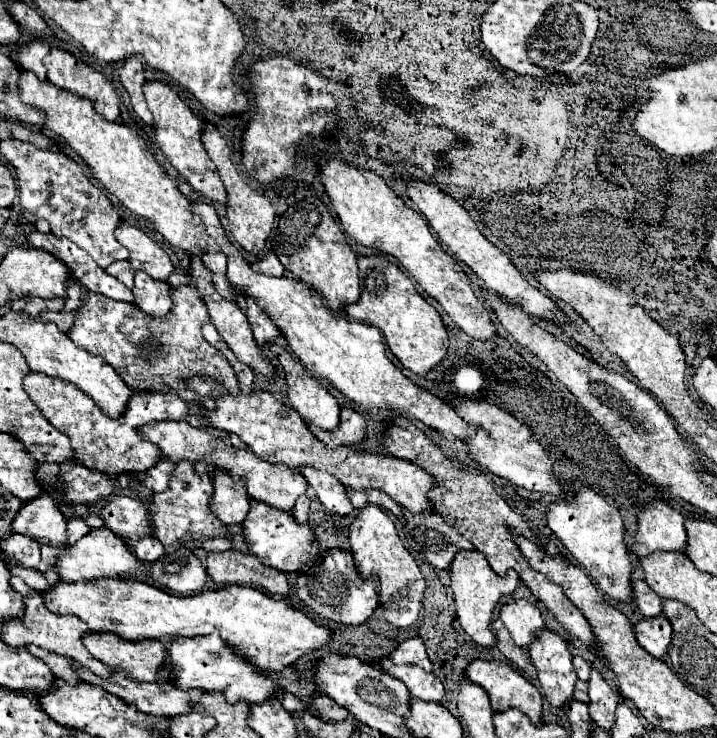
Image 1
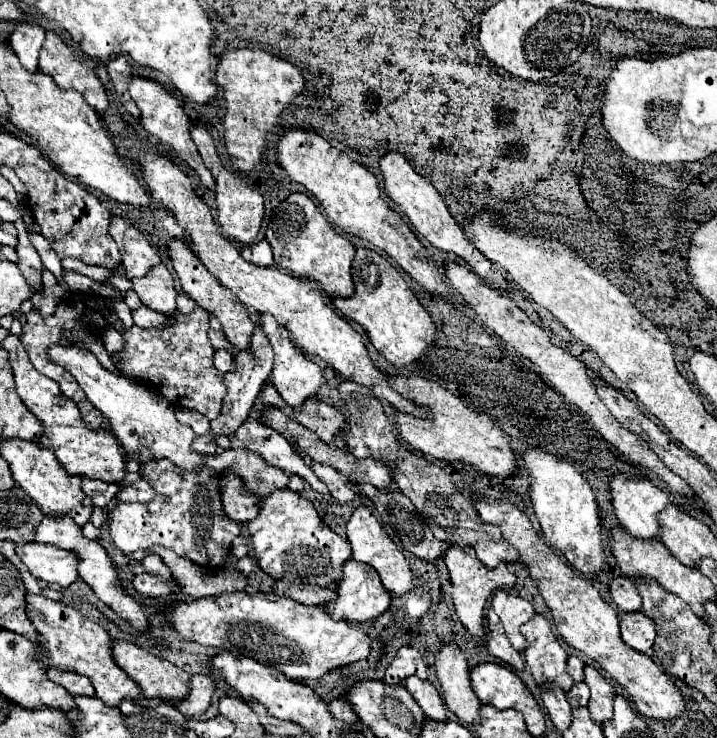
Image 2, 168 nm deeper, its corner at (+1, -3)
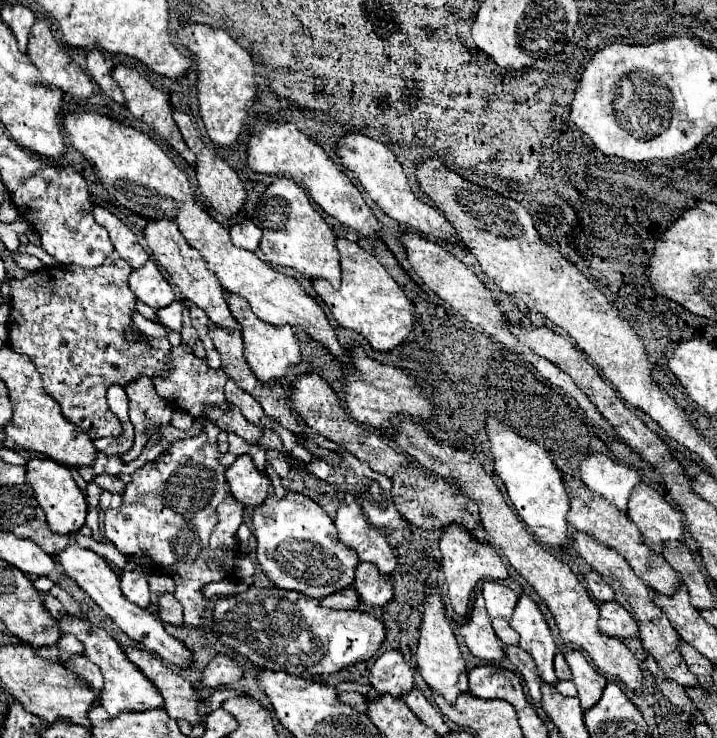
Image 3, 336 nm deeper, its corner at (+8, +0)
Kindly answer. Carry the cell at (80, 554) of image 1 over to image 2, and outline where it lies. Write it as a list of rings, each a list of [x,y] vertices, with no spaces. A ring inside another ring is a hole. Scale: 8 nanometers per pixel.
[[[24,543],[16,545],[16,553],[36,579],[56,583],[62,589],[70,587],[74,581],[80,579],[76,551],[66,551],[42,543]]]

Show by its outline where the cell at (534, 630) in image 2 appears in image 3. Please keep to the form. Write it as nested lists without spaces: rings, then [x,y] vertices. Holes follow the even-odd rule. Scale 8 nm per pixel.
[[[527,594],[519,596],[509,624],[519,634],[519,646],[523,646],[523,650],[535,660],[543,680],[547,684],[555,684],[557,676],[553,672],[553,656],[557,646],[543,612]]]

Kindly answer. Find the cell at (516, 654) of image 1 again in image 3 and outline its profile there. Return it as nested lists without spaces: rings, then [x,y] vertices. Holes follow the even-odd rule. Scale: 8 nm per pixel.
[[[481,592],[475,594],[475,602],[471,612],[467,614],[467,622],[457,626],[459,634],[463,636],[469,652],[481,660],[501,660],[505,658],[503,654],[503,642],[497,640],[491,620],[485,610],[485,602]]]

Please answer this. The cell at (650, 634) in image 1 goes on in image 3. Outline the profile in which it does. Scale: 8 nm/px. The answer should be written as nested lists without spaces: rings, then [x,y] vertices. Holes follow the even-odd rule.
[[[615,600],[603,602],[599,606],[599,628],[601,632],[619,640],[633,638],[639,632],[639,626],[635,624],[633,616]]]

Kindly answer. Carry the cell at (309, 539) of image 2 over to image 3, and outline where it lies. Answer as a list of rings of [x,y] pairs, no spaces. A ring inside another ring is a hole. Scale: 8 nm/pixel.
[[[287,492],[283,498],[269,496],[261,506],[255,508],[253,514],[253,528],[257,536],[257,562],[267,578],[283,590],[295,590],[309,598],[321,600],[329,594],[335,594],[343,588],[349,588],[355,580],[355,568],[359,566],[359,556],[355,550],[347,548],[339,536],[333,520],[325,514],[325,510],[315,504],[311,498],[295,492]]]

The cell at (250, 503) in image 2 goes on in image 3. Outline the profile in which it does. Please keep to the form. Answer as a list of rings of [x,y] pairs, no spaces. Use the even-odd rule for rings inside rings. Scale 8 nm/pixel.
[[[237,456],[233,466],[227,470],[227,482],[231,486],[233,496],[245,506],[261,506],[269,494],[273,494],[271,478],[259,472],[251,460],[251,456]]]

